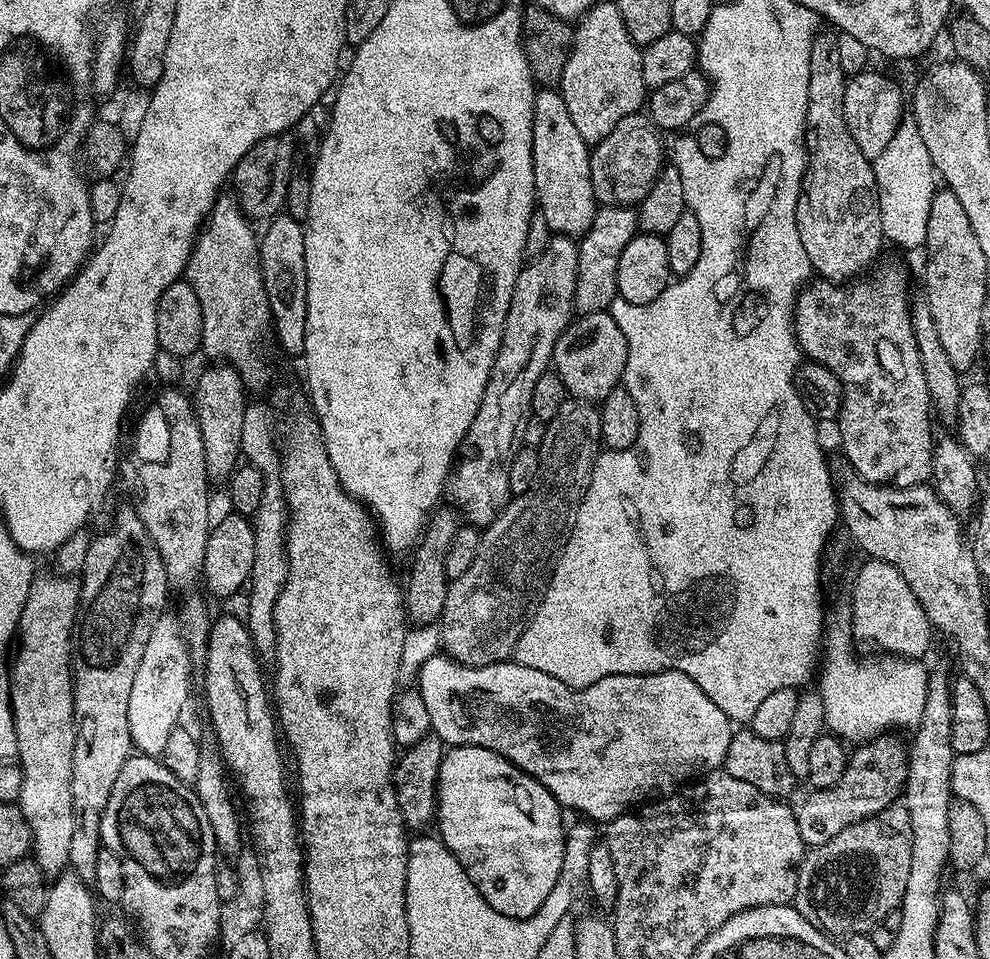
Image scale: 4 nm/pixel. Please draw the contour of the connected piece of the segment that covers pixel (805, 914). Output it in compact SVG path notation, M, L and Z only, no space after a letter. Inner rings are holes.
M897 802L891 808L882 810L878 814L874 814L870 818L866 818L862 822L858 822L854 826L850 826L846 830L842 830L842 834L838 834L834 838L830 838L830 842L815 845L805 855L804 861L800 864L800 877L798 878L798 890L796 891L796 899L794 907L802 914L802 918L810 921L819 932L827 932L833 938L843 938L853 936L859 932L865 934L871 933L873 928L877 928L879 924L884 922L890 913L899 909L902 898L906 894L906 882L910 878L910 870L912 869L912 823L910 822L910 814L907 807L903 803Z

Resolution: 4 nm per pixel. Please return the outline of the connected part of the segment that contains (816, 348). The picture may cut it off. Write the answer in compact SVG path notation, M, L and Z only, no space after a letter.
M882 264L867 278L847 286L823 278L813 279L796 297L794 327L801 353L809 361L829 368L842 382L844 397L838 417L840 448L852 463L851 471L872 484L909 488L932 480L934 409L912 325L908 280L902 269Z

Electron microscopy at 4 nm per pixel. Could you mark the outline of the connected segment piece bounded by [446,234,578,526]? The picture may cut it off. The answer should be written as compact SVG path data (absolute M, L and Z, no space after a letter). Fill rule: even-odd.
M559 234L553 235L550 246L542 254L531 257L518 274L500 349L490 370L490 382L486 382L486 394L482 394L478 414L474 414L474 422L470 422L470 430L460 444L446 485L447 499L453 500L449 501L469 525L491 524L512 496L510 462L526 420L526 406L531 405L534 382L549 371L558 338L574 319L577 274L577 241Z

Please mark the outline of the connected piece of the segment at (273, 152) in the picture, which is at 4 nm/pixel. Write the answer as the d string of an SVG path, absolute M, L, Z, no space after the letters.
M291 131L281 132L278 136L262 138L238 162L232 173L231 183L236 183L234 195L240 202L240 210L249 221L267 222L273 216L281 215L286 202L286 186L290 186L290 174L296 163L296 138Z

